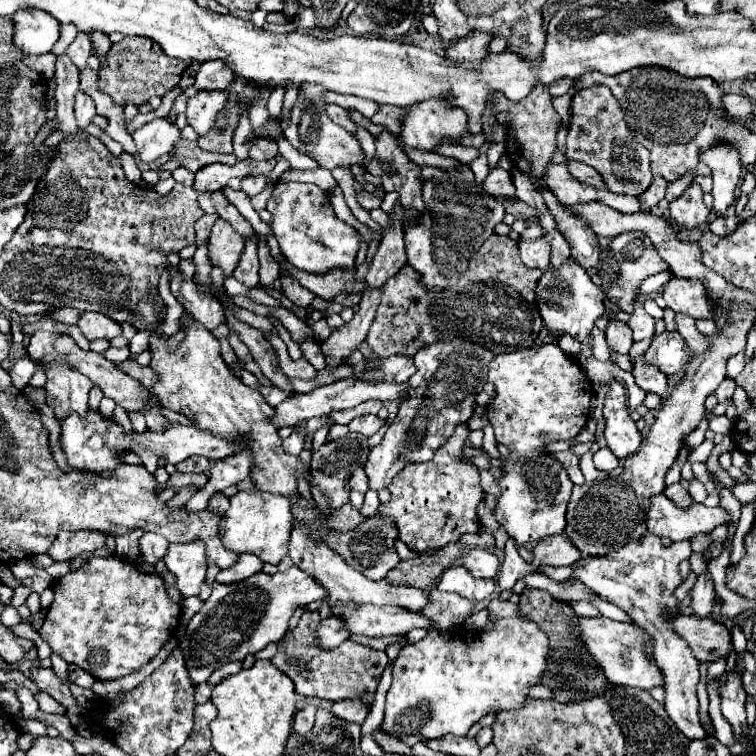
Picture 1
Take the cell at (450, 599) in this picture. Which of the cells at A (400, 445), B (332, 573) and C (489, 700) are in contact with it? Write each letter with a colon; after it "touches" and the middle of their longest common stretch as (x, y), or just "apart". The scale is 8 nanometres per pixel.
A: apart
B: touches (426, 602)
C: touches (445, 627)

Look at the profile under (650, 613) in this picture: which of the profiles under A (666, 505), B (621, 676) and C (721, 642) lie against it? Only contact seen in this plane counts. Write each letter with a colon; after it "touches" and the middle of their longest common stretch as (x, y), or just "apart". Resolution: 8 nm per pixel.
A: touches (654, 534)
B: touches (653, 650)
C: touches (682, 637)

